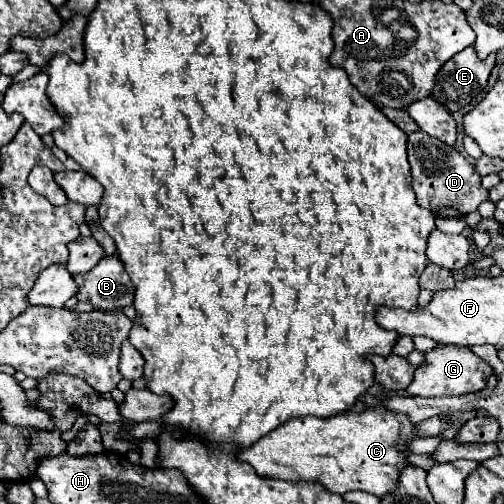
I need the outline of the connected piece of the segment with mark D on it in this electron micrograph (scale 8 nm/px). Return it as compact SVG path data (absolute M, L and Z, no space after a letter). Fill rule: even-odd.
M423 130L411 132L407 140L407 154L413 174L413 190L417 194L417 204L431 210L439 218L461 218L475 212L481 202L489 198L489 192L481 186L481 176L475 172L471 162L461 156L455 146L449 146Z

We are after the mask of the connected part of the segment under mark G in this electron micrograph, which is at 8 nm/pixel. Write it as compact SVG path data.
M435 346L425 352L425 362L415 370L413 382L405 388L409 396L459 396L475 390L483 390L493 368L475 356L469 348L459 346Z

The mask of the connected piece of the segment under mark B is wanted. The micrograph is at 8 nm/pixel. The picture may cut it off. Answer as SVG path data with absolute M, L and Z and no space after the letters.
M117 254L103 258L95 268L77 274L77 298L91 302L99 310L121 310L133 304L133 282Z

